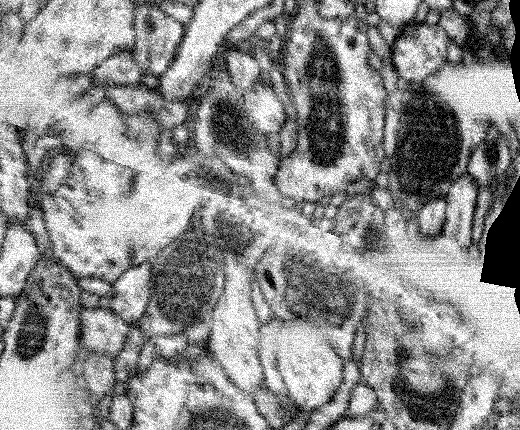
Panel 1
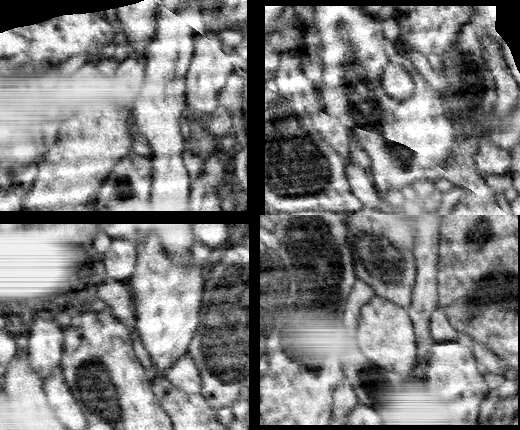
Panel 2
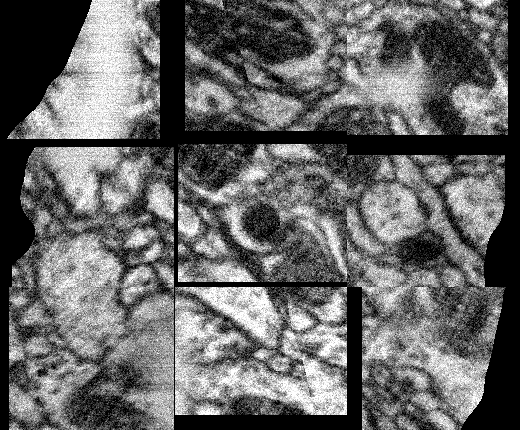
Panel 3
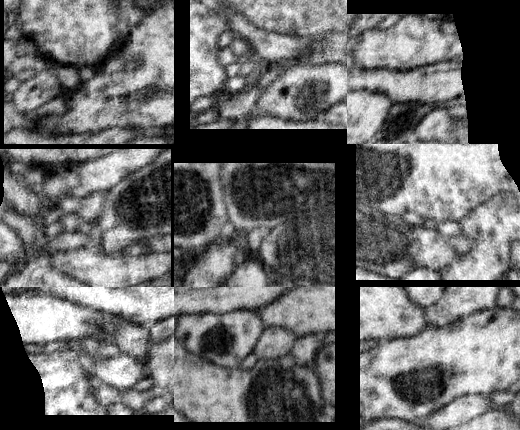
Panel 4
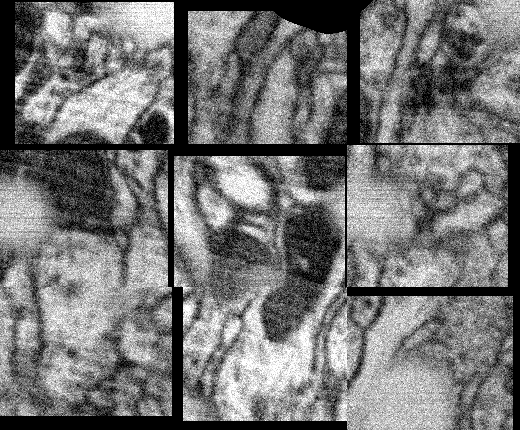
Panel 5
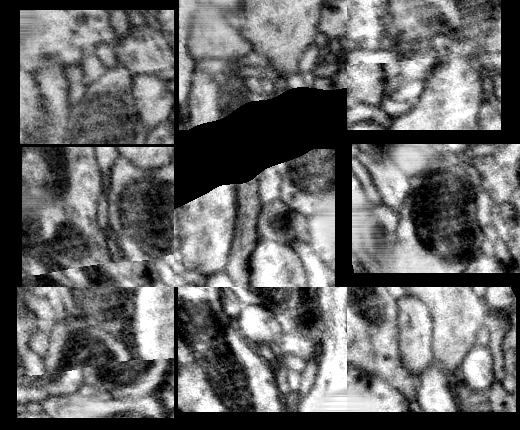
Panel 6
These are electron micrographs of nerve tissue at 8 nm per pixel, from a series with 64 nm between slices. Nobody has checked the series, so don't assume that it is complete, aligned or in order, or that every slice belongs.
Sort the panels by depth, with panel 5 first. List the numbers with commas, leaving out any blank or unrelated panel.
5, 4, 2, 3, 6, 1

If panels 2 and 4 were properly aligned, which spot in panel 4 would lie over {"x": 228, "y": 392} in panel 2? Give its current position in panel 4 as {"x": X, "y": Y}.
{"x": 427, "y": 240}

